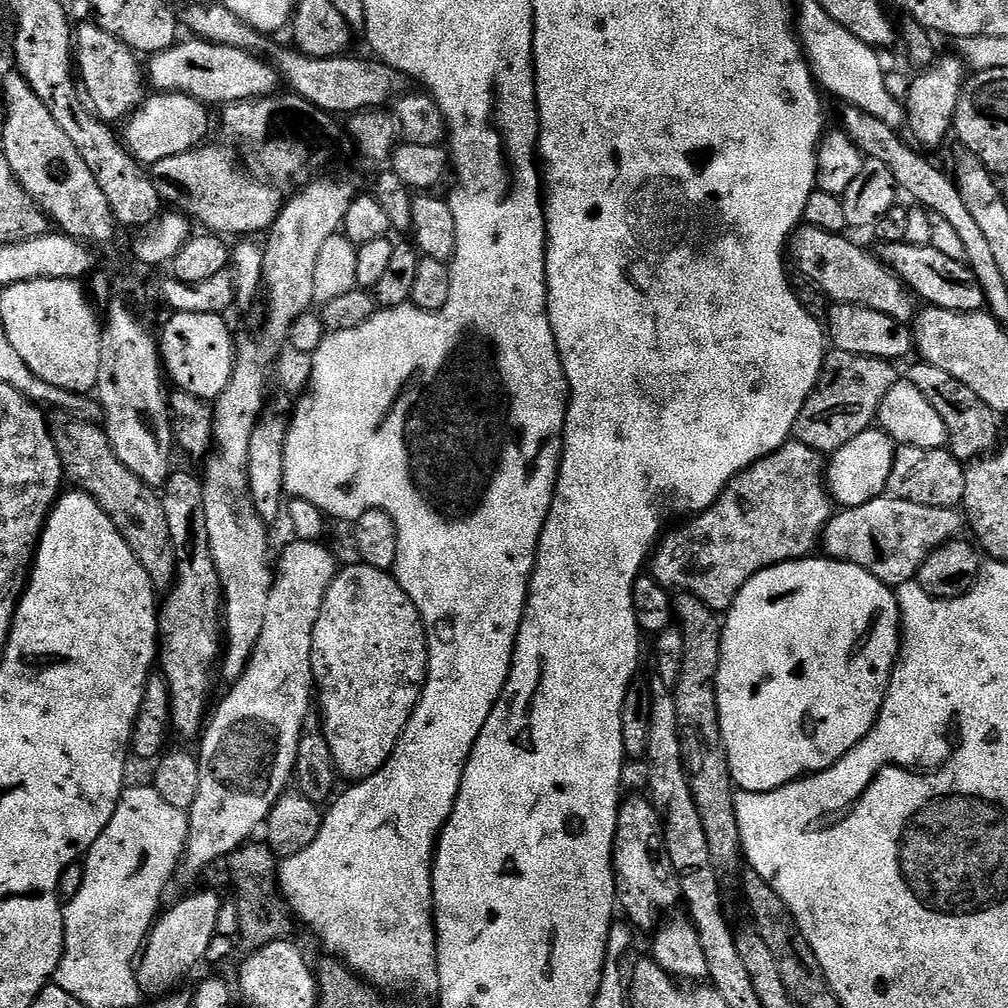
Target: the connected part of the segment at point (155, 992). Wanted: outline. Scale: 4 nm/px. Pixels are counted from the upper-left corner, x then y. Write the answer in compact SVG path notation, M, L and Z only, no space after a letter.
M200 892L197 896L188 896L180 900L168 913L165 911L152 925L152 931L148 933L148 939L142 949L142 959L135 969L136 987L148 998L159 998L169 995L180 984L180 979L195 966L203 961L210 947L210 942L215 938L218 926L218 910L222 900L212 892Z

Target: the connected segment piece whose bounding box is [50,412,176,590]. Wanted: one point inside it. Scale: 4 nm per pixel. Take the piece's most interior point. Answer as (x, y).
(137, 510)

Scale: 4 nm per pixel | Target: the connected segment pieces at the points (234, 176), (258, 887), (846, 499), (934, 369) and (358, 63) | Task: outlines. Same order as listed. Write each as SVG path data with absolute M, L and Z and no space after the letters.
M211 144L151 165L154 190L169 209L183 212L189 221L200 223L204 227L201 229L209 233L225 238L252 238L255 232L267 233L286 203L285 197L280 197L281 189L245 171L231 147Z
M249 842L232 853L227 861L232 871L232 884L236 887L234 903L240 919L240 936L243 939L270 941L285 935L284 932L294 924L294 916L280 891L278 879L278 858L273 854L267 843Z
M873 426L858 434L846 446L831 453L826 464L828 495L841 509L862 506L874 498L885 495L890 470L894 466L897 445L879 427Z
M923 362L915 363L909 366L906 378L911 384L918 386L918 390L926 394L926 402L930 402L934 410L938 410L948 435L946 447L955 460L961 462L982 460L997 451L1001 441L999 442L1000 424L996 421L999 420L996 411L986 406L986 402L982 402L982 398L978 398L978 394L974 394L970 386L958 382L954 374L946 374L946 370L938 370L938 366L930 366Z
M223 3L192 4L182 12L182 24L188 28L193 37L208 40L212 44L234 46L238 50L255 52L256 55L267 57L273 68L280 73L281 81L289 84L295 95L301 96L313 109L324 114L332 112L348 112L359 114L369 110L380 110L407 96L410 92L410 77L400 72L394 66L385 64L379 58L372 60L359 60L353 54L335 56L334 58L310 58L306 54L296 51L295 47L272 48L267 35L242 22L231 10L225 8Z

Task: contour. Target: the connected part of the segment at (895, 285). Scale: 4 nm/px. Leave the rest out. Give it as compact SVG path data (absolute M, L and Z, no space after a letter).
M804 224L797 227L792 233L792 239L788 241L786 249L790 257L790 264L800 271L799 275L803 279L810 280L819 286L829 298L829 301L838 304L861 304L870 310L878 310L878 314L890 314L898 322L908 324L917 315L918 304L911 292L905 288L903 282L881 262L879 255L863 252L852 240L847 240L847 235L838 232L827 232L818 230L814 226Z

